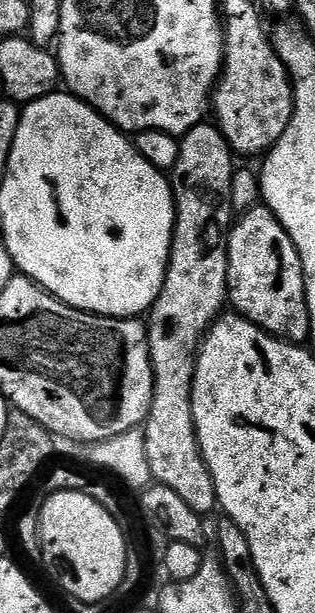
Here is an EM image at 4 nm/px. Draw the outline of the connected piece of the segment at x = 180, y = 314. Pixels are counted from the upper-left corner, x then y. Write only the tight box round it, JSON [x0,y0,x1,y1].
[143,121,235,517]

